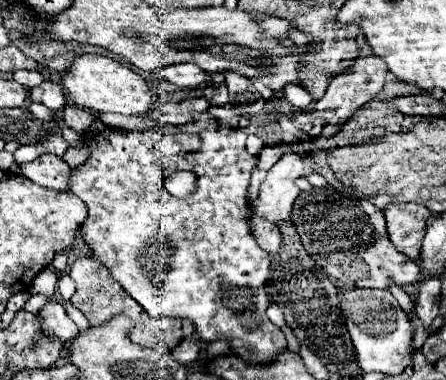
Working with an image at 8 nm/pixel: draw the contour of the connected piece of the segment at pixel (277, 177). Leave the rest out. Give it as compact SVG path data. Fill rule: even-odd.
M282 155L262 181L258 199L252 201L254 215L260 215L272 223L286 221L292 213L296 197L300 195L296 179L304 177L304 173L306 173L304 155Z

